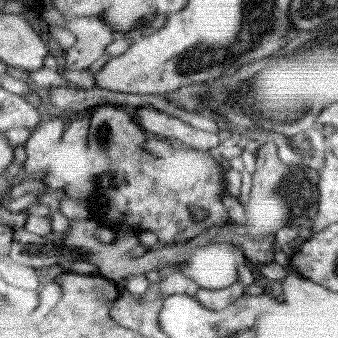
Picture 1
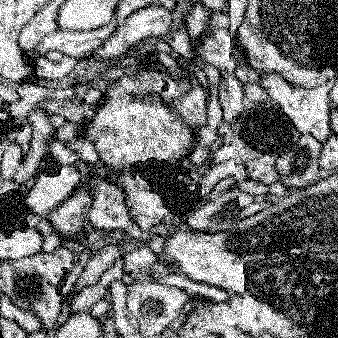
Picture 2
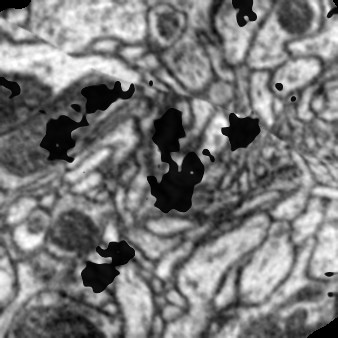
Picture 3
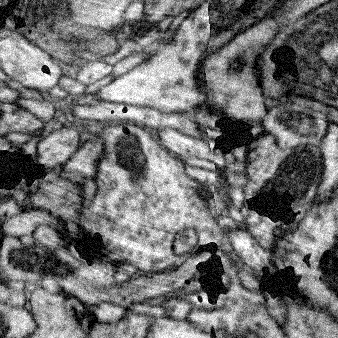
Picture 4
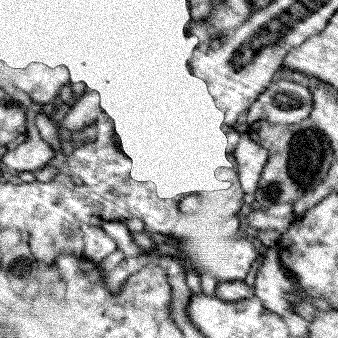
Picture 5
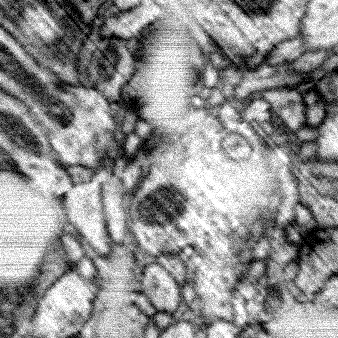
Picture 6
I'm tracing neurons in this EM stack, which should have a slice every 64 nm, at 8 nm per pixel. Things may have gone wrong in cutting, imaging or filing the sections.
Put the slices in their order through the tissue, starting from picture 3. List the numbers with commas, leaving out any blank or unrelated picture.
3, 2, 1, 4, 6, 5

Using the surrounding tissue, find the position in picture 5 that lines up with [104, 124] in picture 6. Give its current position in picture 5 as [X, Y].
[232, 107]

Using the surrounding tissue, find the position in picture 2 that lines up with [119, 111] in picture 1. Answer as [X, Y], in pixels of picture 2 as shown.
[159, 214]

